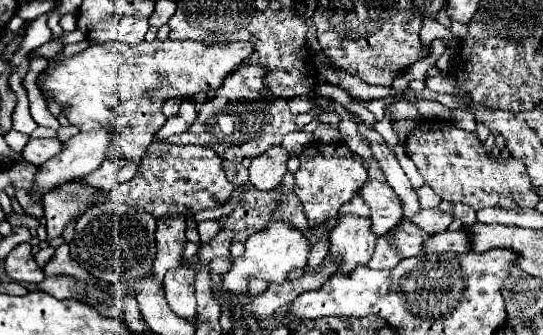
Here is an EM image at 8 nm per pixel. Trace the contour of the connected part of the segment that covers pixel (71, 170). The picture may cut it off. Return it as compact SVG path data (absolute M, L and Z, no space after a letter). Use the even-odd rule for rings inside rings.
M93 130L93 132L85 132L85 134L81 132L81 134L73 136L71 140L67 140L55 158L49 158L49 162L43 162L39 166L39 172L35 174L35 180L33 180L33 188L29 192L31 200L39 204L43 194L59 188L65 182L73 182L73 180L79 180L79 178L91 174L105 160L109 144L111 144L111 132L109 130Z

